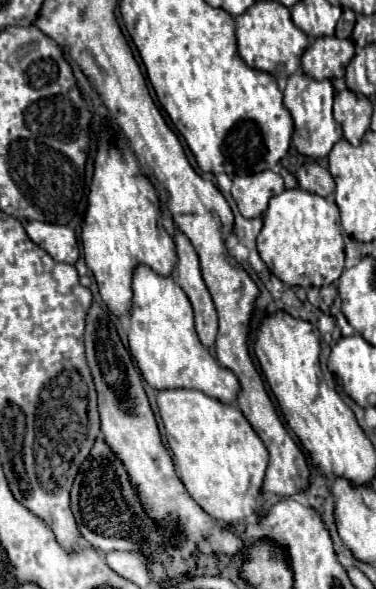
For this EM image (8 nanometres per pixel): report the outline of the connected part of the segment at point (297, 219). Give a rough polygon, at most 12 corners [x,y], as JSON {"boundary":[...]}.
{"boundary":[[298,187],[270,199],[258,253],[290,287],[344,269],[336,203]]}

